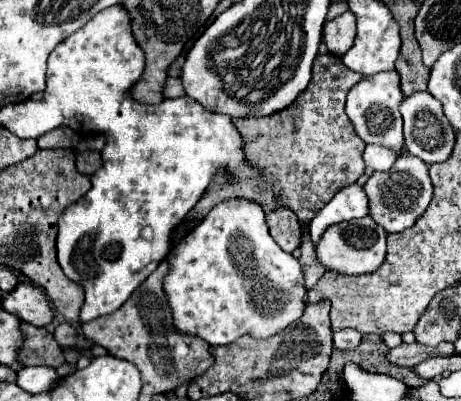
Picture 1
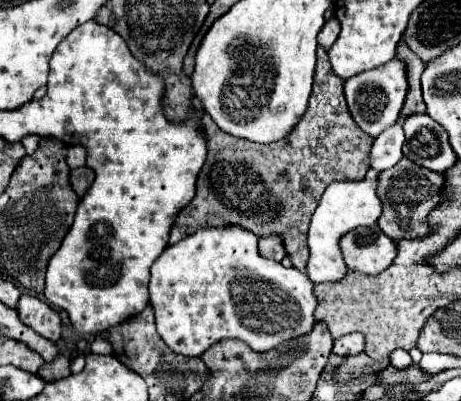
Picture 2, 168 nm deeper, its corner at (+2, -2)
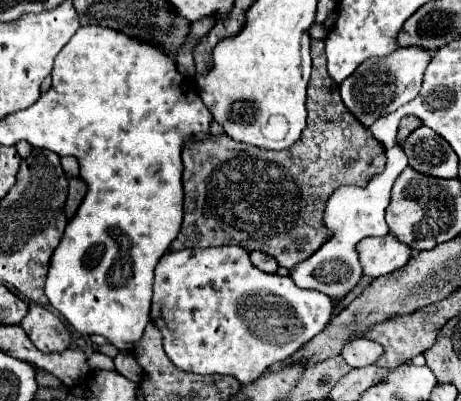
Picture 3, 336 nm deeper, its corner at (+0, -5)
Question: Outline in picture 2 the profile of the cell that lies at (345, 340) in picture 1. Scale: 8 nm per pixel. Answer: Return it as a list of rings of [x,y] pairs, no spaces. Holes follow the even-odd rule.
[[[348,333],[346,337],[334,341],[336,355],[358,355],[362,351],[364,351],[364,337],[358,333]]]

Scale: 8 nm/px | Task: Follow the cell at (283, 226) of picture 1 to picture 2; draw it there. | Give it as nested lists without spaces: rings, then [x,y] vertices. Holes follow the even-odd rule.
[[[264,237],[258,241],[258,253],[266,259],[274,259],[274,261],[282,261],[286,251],[284,245],[278,237]]]

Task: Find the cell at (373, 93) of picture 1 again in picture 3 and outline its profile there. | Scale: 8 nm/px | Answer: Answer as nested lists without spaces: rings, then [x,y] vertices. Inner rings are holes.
[[[414,46],[398,48],[388,58],[372,58],[372,62],[364,62],[364,66],[356,70],[356,74],[348,76],[340,84],[342,102],[346,104],[346,108],[354,114],[358,122],[370,128],[378,118],[398,110],[400,106],[408,104],[410,100],[418,96],[420,86],[422,86],[422,74],[430,60],[432,56],[426,50],[420,50]]]

